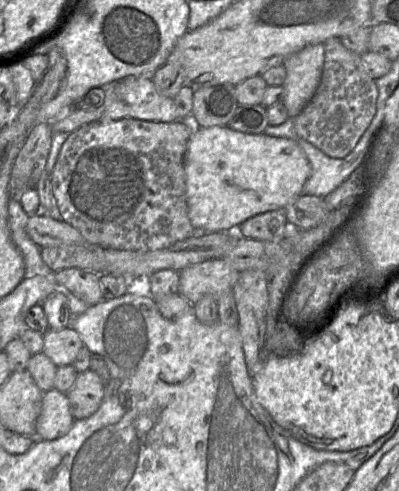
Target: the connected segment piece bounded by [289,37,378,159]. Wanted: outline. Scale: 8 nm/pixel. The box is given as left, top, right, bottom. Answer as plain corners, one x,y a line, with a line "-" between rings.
331,37
325,41
324,45
325,45
324,66
323,66
322,76
321,76
318,89
316,90
316,93
313,96
312,100
305,106
302,112
298,116
289,117
289,118
293,119
294,129
301,138
313,144
315,147
320,149
323,153
325,153
327,156
331,158
340,159
346,157
354,149
354,147
360,140
361,136
364,134
364,132
370,125
373,117
375,116
378,89
375,80
365,70
361,60
361,55
358,55
357,53
348,50
343,45
340,37

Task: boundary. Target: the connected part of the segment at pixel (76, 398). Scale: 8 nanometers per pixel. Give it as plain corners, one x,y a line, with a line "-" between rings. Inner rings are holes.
88,369
78,373
75,384
65,393
75,420
93,415
100,407
105,388
96,372

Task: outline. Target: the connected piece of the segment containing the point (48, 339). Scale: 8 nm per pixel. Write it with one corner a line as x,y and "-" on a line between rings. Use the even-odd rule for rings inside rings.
72,326
60,330
49,329
44,336
43,353
57,367
71,365
84,343

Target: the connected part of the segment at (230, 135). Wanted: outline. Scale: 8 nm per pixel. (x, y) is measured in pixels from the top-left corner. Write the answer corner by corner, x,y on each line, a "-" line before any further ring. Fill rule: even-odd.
212,126
195,127
187,148
185,173
189,218
197,233
232,232
247,219
283,209
302,194
311,166
292,139

